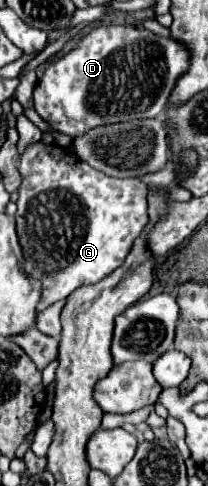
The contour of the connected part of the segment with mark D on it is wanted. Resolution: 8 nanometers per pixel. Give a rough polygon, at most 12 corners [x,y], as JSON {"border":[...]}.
{"border":[[100,25],[46,67],[34,109],[72,141],[158,117],[192,53]]}

